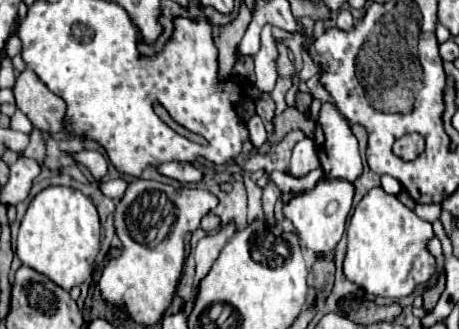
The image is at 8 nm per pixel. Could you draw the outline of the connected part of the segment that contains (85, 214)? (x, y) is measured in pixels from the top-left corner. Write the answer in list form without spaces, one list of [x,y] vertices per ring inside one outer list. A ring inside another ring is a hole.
[[[47,187],[31,199],[17,235],[17,255],[23,265],[47,275],[53,283],[69,291],[91,277],[99,249],[101,225],[97,207],[81,191],[71,187]]]

